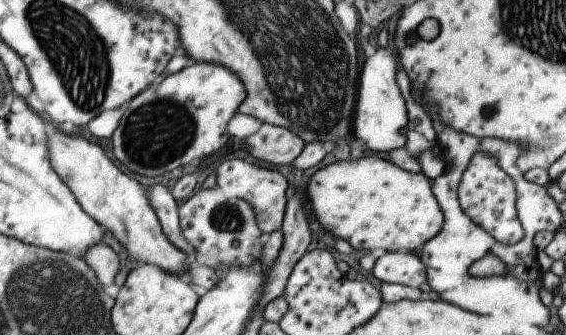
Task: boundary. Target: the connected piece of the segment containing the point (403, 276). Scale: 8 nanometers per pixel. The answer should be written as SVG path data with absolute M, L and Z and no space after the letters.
M383 252L372 265L372 276L380 282L420 286L425 282L425 266L416 253Z

